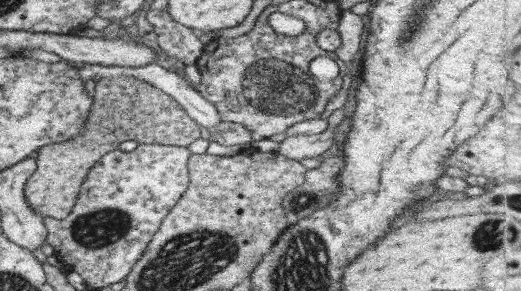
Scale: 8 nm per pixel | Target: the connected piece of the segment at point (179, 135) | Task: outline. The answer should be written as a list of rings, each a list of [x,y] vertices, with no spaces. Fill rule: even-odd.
[[[120,76],[119,79],[104,78],[96,82],[90,116],[83,129],[68,140],[48,144],[35,152],[37,166],[25,184],[25,197],[29,207],[46,218],[51,216],[58,220],[66,218],[77,201],[81,186],[90,168],[107,152],[118,148],[124,140],[135,140],[142,143],[188,147],[201,137],[202,128],[192,119],[180,104],[170,95],[154,85],[133,76]]]

